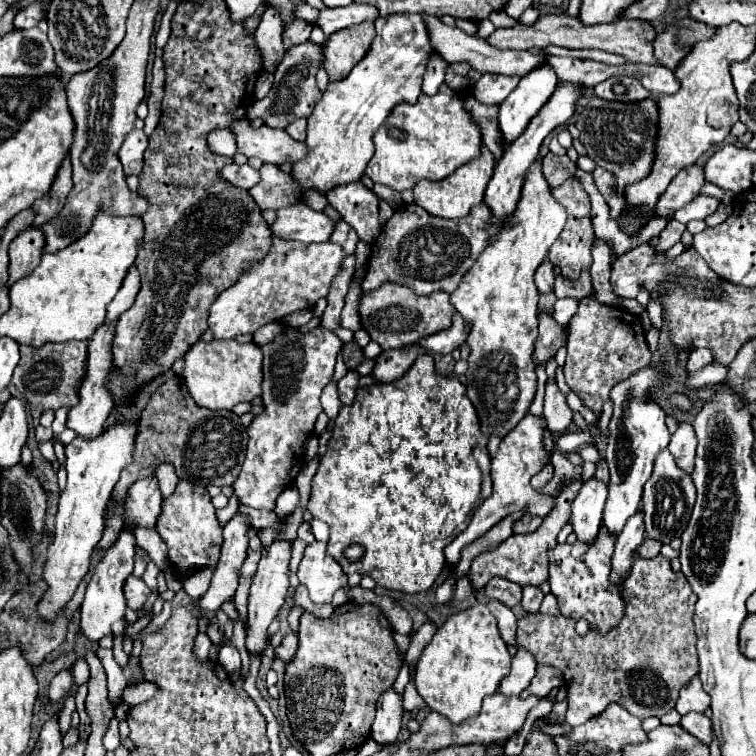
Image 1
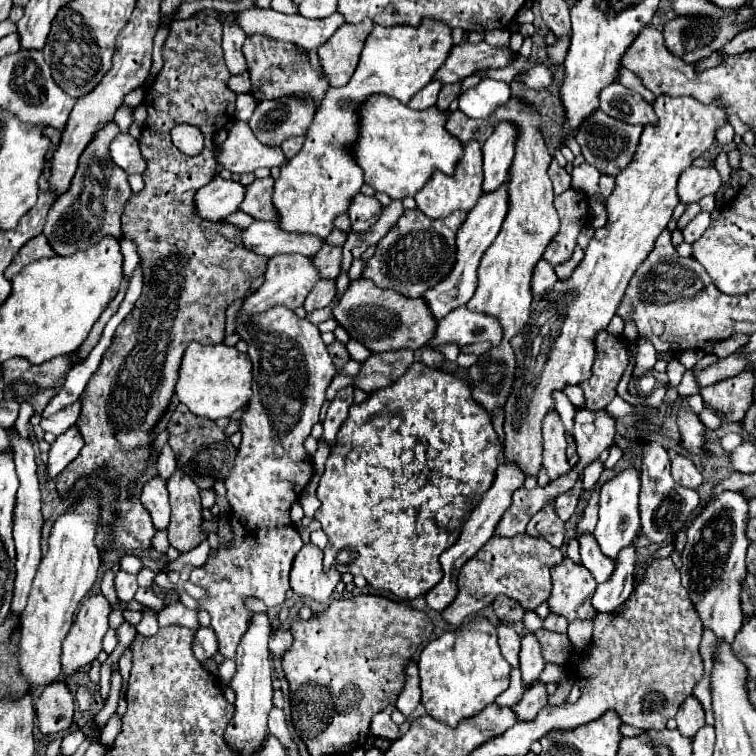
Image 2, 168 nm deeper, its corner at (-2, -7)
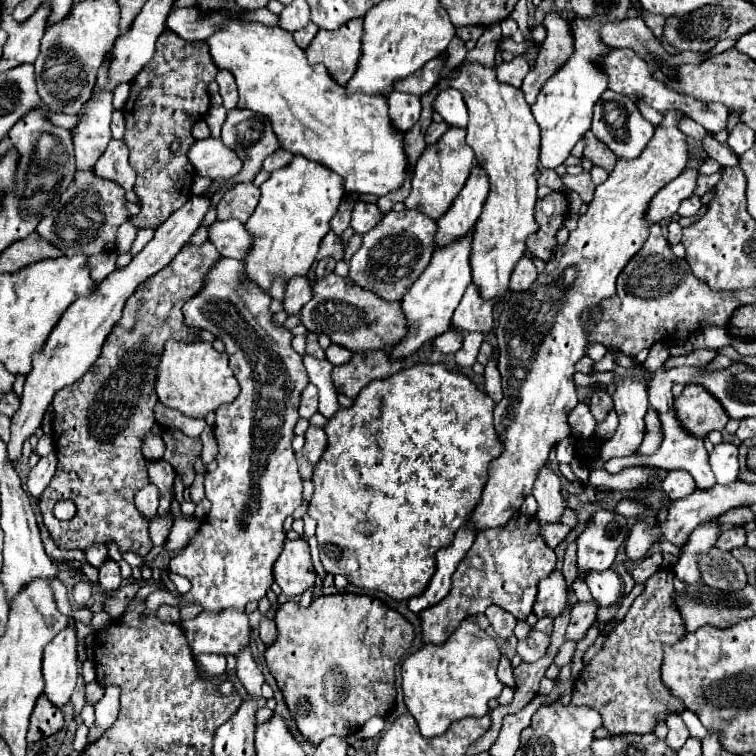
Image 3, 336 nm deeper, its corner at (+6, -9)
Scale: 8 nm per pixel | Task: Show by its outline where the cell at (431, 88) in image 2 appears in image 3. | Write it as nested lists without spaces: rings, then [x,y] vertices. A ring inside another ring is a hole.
[[[394,91],[392,95],[388,95],[388,113],[392,119],[392,125],[400,131],[406,133],[410,131],[410,127],[418,121],[420,117],[420,97],[416,95],[408,95],[408,93],[398,93]]]

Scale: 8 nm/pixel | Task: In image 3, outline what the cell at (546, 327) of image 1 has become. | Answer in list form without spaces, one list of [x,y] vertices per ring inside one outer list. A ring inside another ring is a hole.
[[[680,111],[664,113],[664,121],[656,127],[654,137],[644,147],[642,155],[632,161],[620,159],[610,173],[610,177],[596,187],[594,199],[588,205],[588,211],[580,215],[578,227],[570,231],[570,237],[564,245],[554,247],[552,259],[546,263],[546,269],[556,269],[556,273],[540,273],[536,283],[528,291],[514,293],[510,291],[502,301],[494,307],[494,335],[498,341],[498,371],[502,377],[504,399],[494,409],[494,427],[504,443],[504,453],[492,461],[490,479],[484,487],[482,499],[470,515],[468,525],[478,533],[490,527],[504,527],[520,509],[522,501],[532,495],[532,487],[540,467],[546,463],[548,453],[554,443],[570,437],[568,413],[578,405],[576,387],[572,381],[574,363],[584,357],[584,349],[588,343],[584,327],[580,325],[580,313],[584,309],[594,309],[596,319],[600,317],[598,303],[616,293],[616,277],[624,269],[630,257],[640,251],[648,237],[650,223],[644,219],[650,199],[672,179],[676,179],[688,161],[688,147],[684,141],[684,133],[678,129]]]

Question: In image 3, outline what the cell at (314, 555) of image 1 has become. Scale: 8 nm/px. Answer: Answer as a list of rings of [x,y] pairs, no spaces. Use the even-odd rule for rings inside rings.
[[[286,539],[284,551],[280,551],[280,559],[276,559],[276,567],[272,569],[272,573],[282,593],[290,597],[302,595],[304,589],[316,583],[308,543],[302,539]]]

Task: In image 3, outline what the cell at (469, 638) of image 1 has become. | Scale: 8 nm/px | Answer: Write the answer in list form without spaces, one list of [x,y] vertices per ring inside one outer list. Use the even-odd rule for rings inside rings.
[[[464,619],[442,645],[424,645],[402,663],[404,703],[424,737],[442,735],[450,723],[464,717],[488,715],[490,699],[496,699],[504,685],[496,677],[500,661],[498,643],[474,621]]]

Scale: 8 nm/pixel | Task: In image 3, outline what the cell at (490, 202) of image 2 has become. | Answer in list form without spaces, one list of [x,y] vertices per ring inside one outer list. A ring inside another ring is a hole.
[[[468,233],[466,237],[454,241],[452,245],[448,245],[444,249],[438,249],[432,255],[424,273],[420,275],[420,279],[410,287],[408,295],[404,295],[404,299],[400,301],[400,309],[406,317],[408,335],[388,351],[388,355],[392,355],[392,359],[404,359],[404,357],[416,353],[426,341],[432,341],[450,329],[452,315],[454,315],[466,287],[472,281],[470,263],[468,263],[470,245],[472,245],[472,233]]]

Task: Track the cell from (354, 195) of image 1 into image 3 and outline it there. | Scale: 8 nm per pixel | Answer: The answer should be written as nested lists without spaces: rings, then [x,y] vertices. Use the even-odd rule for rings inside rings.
[[[358,201],[354,205],[354,211],[352,211],[352,227],[356,233],[364,235],[368,233],[372,227],[376,227],[376,223],[382,219],[382,211],[378,209],[378,205],[372,205],[372,203],[364,203],[364,201]]]

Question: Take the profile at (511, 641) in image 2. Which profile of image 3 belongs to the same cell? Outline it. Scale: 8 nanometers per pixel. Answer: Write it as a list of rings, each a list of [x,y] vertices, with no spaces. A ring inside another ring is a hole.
[[[506,657],[500,659],[500,665],[498,665],[498,679],[502,685],[514,689],[514,675],[512,675],[512,665]]]

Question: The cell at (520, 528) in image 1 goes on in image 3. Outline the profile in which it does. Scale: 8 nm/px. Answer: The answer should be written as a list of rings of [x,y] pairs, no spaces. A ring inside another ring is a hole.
[[[550,523],[550,525],[540,525],[542,527],[542,535],[544,535],[544,541],[548,543],[550,549],[556,549],[556,545],[560,541],[566,539],[566,535],[570,533],[570,527],[564,525],[564,523]]]

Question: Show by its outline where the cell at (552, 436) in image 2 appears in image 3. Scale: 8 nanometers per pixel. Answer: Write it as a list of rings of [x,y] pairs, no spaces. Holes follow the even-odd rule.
[[[548,467],[540,469],[532,495],[538,501],[536,519],[540,523],[558,523],[560,515],[566,509],[566,503],[560,493],[560,477],[552,469],[548,469]]]

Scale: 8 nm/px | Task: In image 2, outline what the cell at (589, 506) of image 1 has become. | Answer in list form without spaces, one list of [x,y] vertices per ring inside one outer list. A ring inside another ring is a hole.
[[[592,533],[578,535],[578,543],[580,543],[582,565],[594,575],[598,583],[608,581],[614,571],[614,561],[610,557],[604,557],[604,553],[600,553],[598,549],[600,545],[596,545],[596,539],[592,537]]]

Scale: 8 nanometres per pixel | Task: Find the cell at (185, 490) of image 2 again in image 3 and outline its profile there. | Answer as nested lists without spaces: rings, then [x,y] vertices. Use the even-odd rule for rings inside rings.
[[[146,461],[148,463],[148,477],[150,483],[154,483],[160,489],[160,515],[170,513],[170,503],[172,503],[172,483],[174,483],[174,469],[164,461]]]

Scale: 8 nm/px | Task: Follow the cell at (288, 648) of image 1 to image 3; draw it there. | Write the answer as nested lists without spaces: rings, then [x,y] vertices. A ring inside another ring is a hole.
[[[264,617],[264,619],[260,621],[260,639],[262,639],[266,645],[270,645],[270,643],[276,639],[276,625],[274,625],[274,621],[268,619],[268,617]]]

